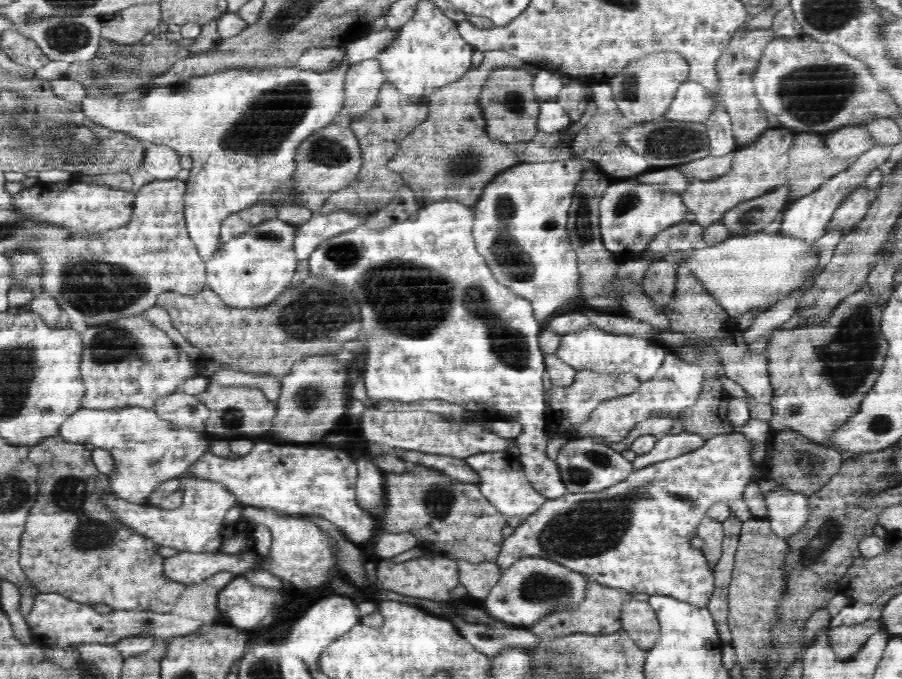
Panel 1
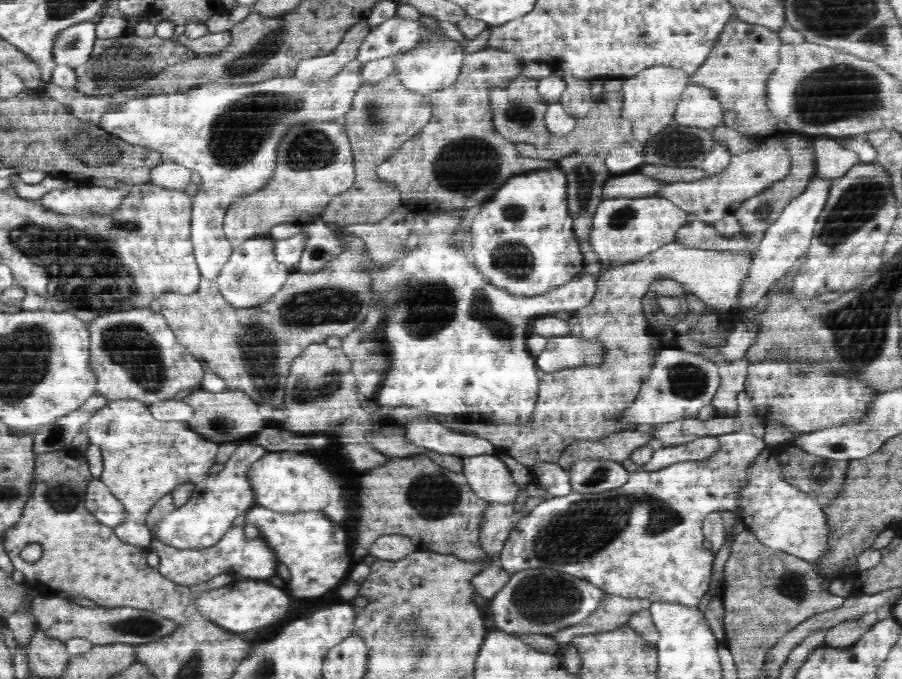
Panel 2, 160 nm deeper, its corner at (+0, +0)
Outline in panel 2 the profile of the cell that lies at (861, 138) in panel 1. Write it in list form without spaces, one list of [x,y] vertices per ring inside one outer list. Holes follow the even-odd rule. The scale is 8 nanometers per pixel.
[[[828,136],[814,140],[816,176],[826,180],[837,180],[861,161],[856,153],[842,149],[842,141],[842,137]]]

